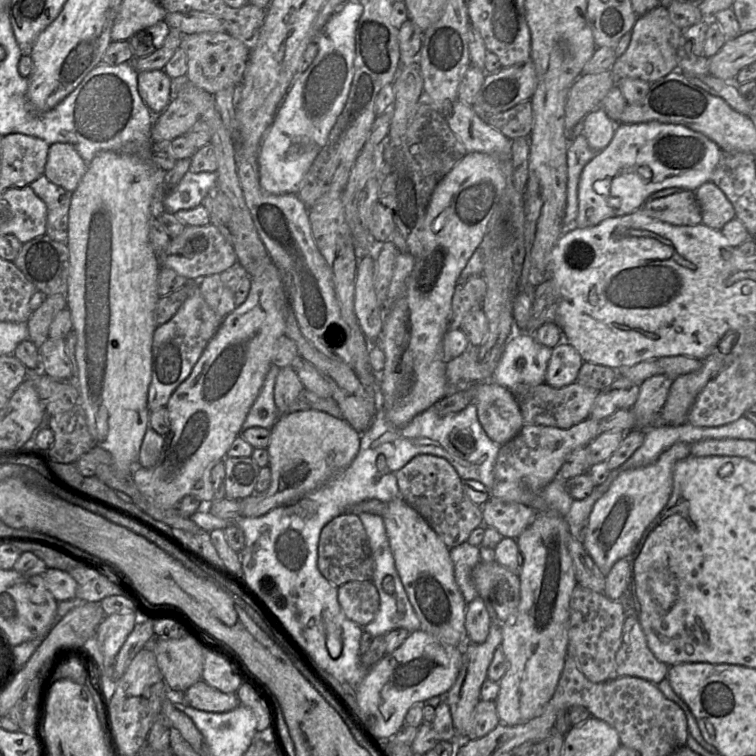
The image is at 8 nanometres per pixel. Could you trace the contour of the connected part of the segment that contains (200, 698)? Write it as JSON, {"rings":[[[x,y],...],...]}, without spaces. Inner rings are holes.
{"rings":[[[202,680],[188,688],[183,695],[189,706],[206,712],[228,712],[241,704],[236,693],[223,693]]]}

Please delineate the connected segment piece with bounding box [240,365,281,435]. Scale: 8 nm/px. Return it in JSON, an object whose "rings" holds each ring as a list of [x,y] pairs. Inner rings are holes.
{"rings":[[[271,366],[263,386],[242,424],[240,435],[251,427],[271,430],[279,420],[281,414],[274,402],[274,386],[279,370],[277,366]]]}

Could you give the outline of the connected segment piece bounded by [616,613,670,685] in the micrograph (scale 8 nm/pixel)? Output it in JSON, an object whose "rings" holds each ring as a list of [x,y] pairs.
{"rings":[[[637,614],[628,615],[623,627],[622,644],[616,654],[617,676],[638,677],[658,685],[667,677],[669,668],[648,647]]]}

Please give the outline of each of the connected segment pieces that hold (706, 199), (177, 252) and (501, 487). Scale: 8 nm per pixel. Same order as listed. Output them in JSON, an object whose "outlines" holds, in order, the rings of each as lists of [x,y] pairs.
{"outlines":[[[[711,180],[703,183],[695,190],[701,208],[702,222],[706,226],[722,230],[736,217],[735,209],[723,191]]],[[[212,223],[202,226],[186,226],[168,246],[158,254],[161,267],[173,269],[190,281],[199,281],[205,276],[220,274],[237,264],[234,247]]],[[[591,417],[567,429],[524,424],[520,432],[498,452],[491,498],[529,506],[558,476],[568,455],[577,448],[588,446],[600,435],[599,427],[600,421]]]]}

